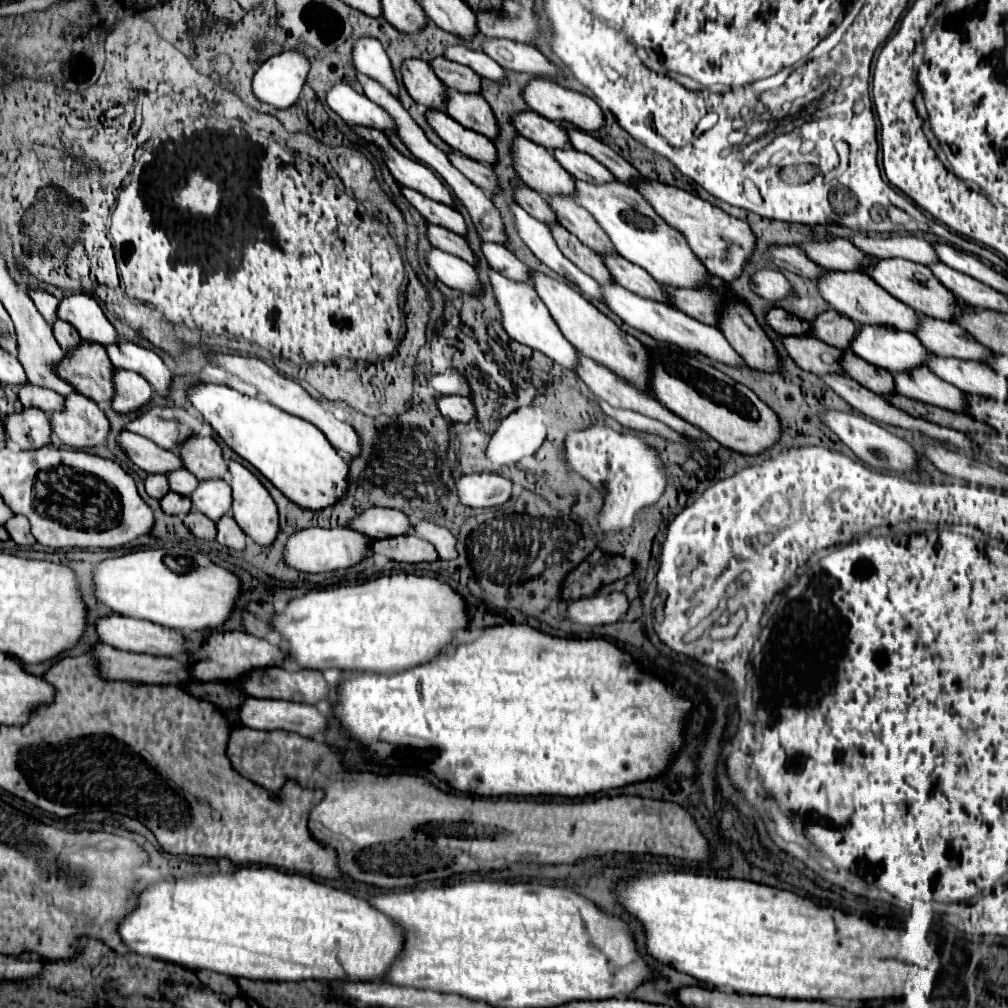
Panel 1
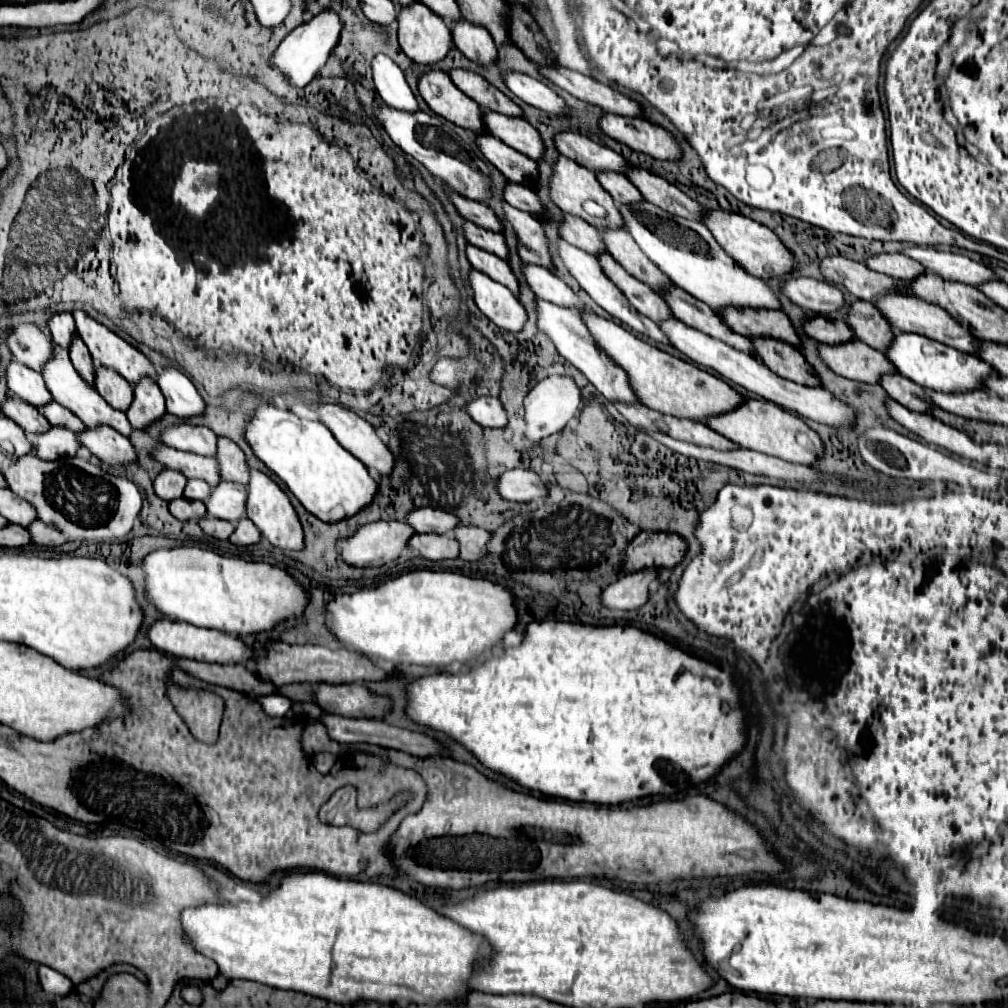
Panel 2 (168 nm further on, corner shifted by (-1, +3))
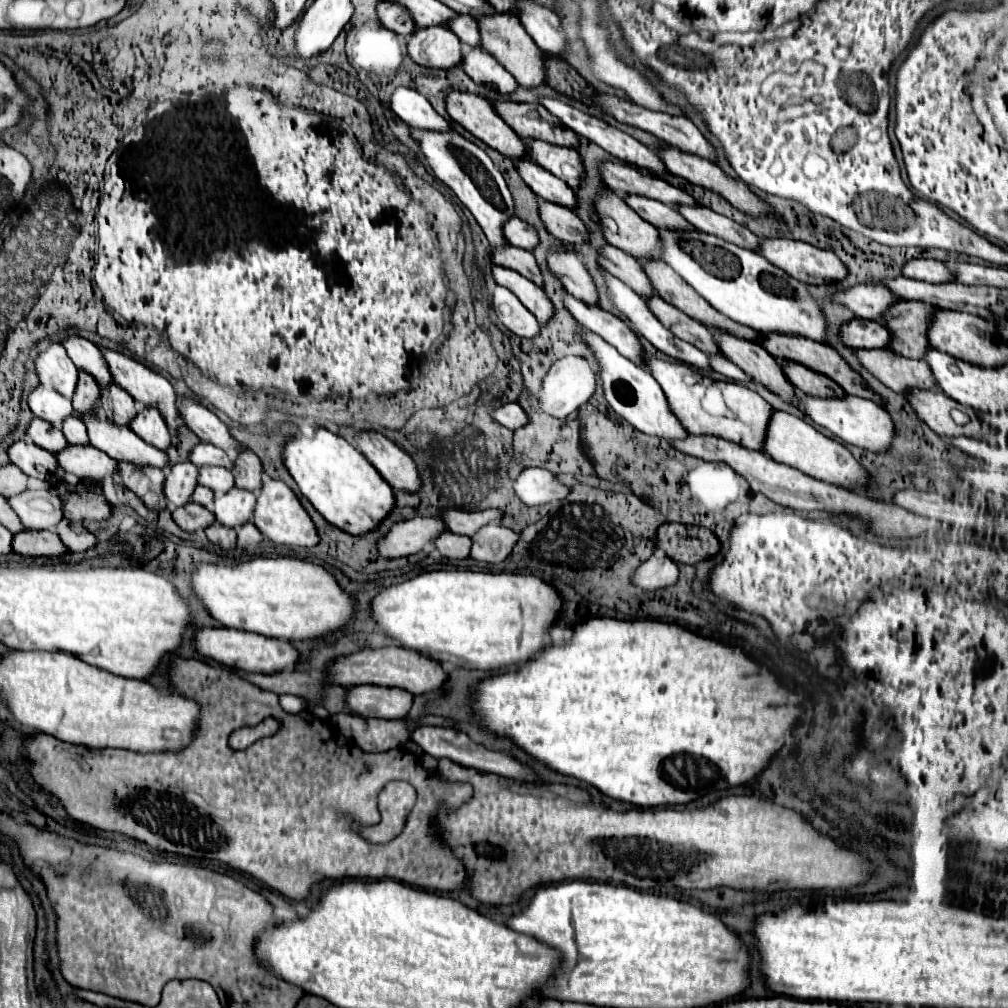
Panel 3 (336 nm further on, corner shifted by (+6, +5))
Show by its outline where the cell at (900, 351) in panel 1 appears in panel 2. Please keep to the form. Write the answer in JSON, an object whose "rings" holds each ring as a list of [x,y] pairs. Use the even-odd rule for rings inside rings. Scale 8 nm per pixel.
{"rings":[[[896,333],[892,347],[886,351],[886,357],[894,363],[900,375],[912,379],[914,383],[934,389],[934,391],[956,391],[964,393],[966,389],[982,389],[984,381],[992,375],[998,375],[992,365],[986,365],[980,357],[962,353],[958,349],[952,349],[948,345],[942,345],[938,341],[930,341],[928,337],[914,335],[914,333]]]}

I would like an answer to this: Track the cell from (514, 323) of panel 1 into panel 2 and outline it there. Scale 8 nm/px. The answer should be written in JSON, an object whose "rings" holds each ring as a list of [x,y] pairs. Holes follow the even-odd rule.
{"rings":[[[542,299],[536,301],[536,309],[538,327],[554,341],[558,353],[574,367],[578,367],[608,401],[638,401],[638,395],[634,393],[634,389],[630,389],[630,381],[626,381],[626,373],[622,373],[622,369],[618,369],[618,365],[614,365],[614,361],[610,361],[610,357],[606,357],[606,353],[602,353],[598,345],[594,345],[594,337],[590,337],[590,331],[586,329],[586,325],[582,325],[582,317],[578,317],[578,313]]]}

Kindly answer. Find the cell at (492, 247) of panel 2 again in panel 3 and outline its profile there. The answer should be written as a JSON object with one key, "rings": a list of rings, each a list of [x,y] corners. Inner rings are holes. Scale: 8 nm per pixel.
{"rings":[[[505,243],[503,247],[497,247],[497,249],[491,251],[491,261],[495,265],[515,269],[517,273],[521,273],[523,277],[527,277],[529,281],[533,281],[539,287],[543,285],[543,277],[541,277],[539,265],[537,265],[535,257],[525,249],[519,249],[519,247],[513,247],[513,245]]]}

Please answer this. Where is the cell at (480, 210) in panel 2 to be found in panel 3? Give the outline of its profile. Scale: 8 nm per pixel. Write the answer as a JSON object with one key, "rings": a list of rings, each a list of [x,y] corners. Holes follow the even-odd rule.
{"rings":[[[509,217],[503,223],[503,237],[507,239],[507,243],[515,247],[523,247],[527,251],[531,251],[537,245],[537,233],[531,229],[531,225],[523,223],[517,217]]]}

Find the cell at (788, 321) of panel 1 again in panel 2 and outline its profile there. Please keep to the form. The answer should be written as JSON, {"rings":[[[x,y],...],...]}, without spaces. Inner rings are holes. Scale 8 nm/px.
{"rings":[[[822,315],[810,319],[804,325],[804,331],[814,337],[820,343],[828,343],[828,345],[840,345],[846,341],[854,341],[854,333],[850,333],[850,325],[846,325],[846,321],[836,321],[836,319],[824,319]]]}

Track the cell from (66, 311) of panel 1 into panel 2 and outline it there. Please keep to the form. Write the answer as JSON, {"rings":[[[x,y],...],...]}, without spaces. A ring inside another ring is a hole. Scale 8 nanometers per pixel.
{"rings":[[[74,311],[72,315],[76,319],[78,335],[86,343],[96,365],[118,371],[118,375],[122,375],[132,385],[138,383],[142,377],[154,379],[154,365],[136,347],[90,319],[84,311]]]}

